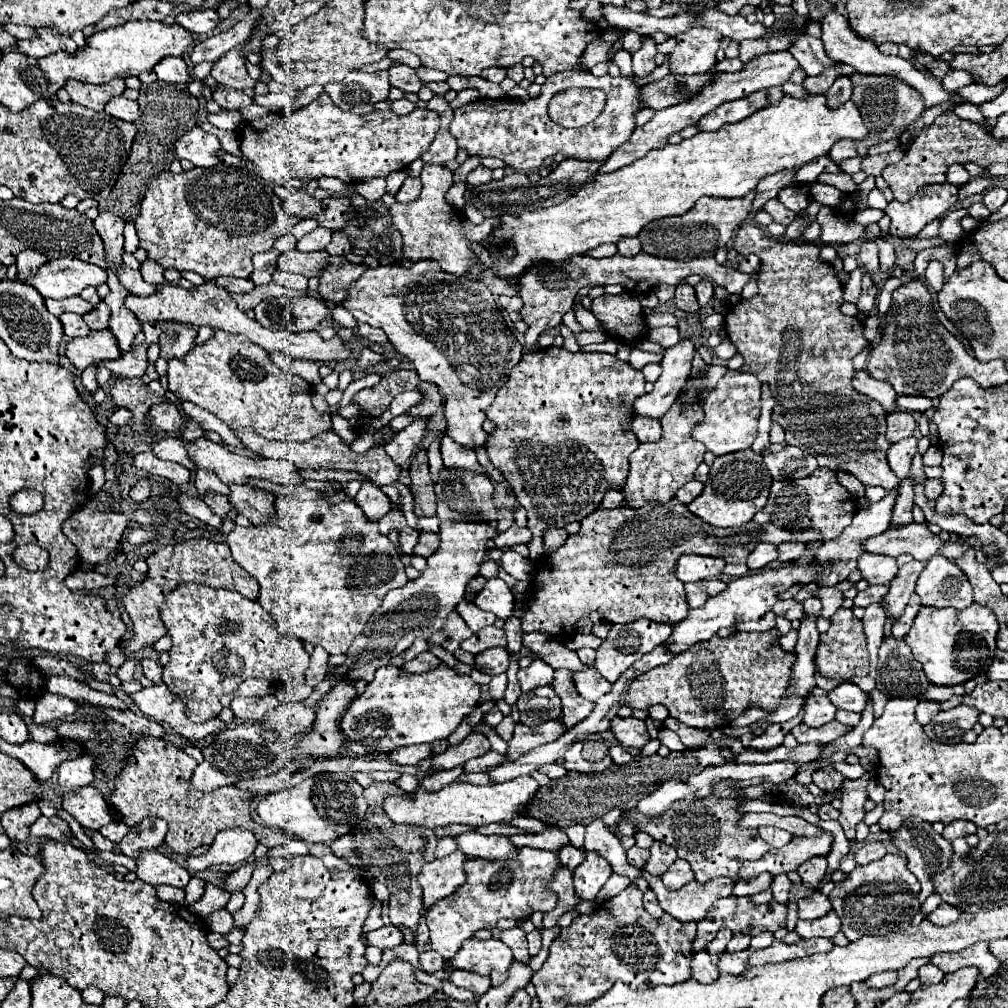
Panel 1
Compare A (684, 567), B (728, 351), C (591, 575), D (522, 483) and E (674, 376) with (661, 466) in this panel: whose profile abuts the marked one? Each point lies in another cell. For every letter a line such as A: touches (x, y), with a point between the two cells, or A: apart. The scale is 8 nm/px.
A: apart
B: apart
C: touches (648, 502)
D: touches (628, 466)
E: touches (669, 408)

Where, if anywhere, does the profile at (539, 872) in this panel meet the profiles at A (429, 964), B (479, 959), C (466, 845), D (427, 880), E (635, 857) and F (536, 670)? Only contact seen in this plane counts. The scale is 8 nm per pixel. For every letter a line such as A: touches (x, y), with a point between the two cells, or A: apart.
A: touches (439, 954)
B: touches (459, 948)
C: touches (495, 859)
D: touches (456, 889)
E: apart
F: apart

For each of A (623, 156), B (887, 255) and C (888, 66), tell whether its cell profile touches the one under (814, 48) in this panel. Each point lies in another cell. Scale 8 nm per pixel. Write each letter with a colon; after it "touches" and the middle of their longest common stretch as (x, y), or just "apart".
A: touches (795, 58)
B: apart
C: touches (826, 53)

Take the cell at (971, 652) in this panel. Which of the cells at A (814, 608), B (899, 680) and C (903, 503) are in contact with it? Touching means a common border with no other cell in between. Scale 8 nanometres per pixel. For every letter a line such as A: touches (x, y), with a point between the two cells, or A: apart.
A: apart
B: touches (917, 661)
C: apart

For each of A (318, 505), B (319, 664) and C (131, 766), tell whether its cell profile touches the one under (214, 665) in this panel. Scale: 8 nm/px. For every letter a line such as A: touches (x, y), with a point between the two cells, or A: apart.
A: touches (276, 623)
B: touches (306, 669)
C: apart

